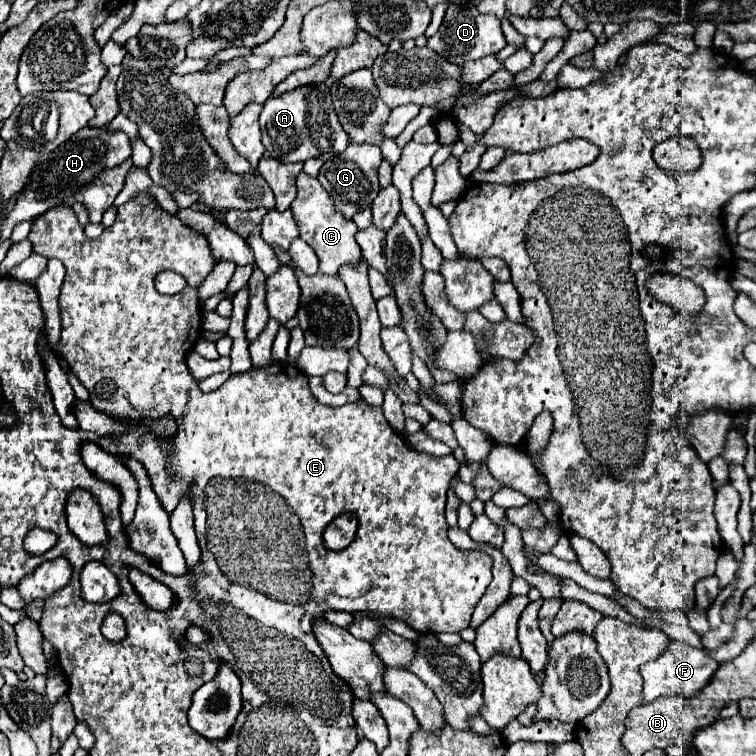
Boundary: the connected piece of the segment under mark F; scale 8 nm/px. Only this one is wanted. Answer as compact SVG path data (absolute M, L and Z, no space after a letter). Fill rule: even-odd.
M670 641L666 651L640 667L640 675L644 679L642 699L644 703L654 701L660 695L696 695L702 687L706 687L718 669L718 663L710 659L702 649L694 649L682 641Z

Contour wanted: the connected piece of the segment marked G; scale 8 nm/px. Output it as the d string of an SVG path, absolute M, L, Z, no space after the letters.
M350 143L344 153L340 153L338 157L332 157L330 161L326 161L322 165L322 169L318 173L318 181L330 193L336 209L342 211L346 219L352 219L354 213L358 213L364 207L370 207L372 199L378 195L378 191L380 191L380 187L378 187L380 163L382 163L380 147Z

